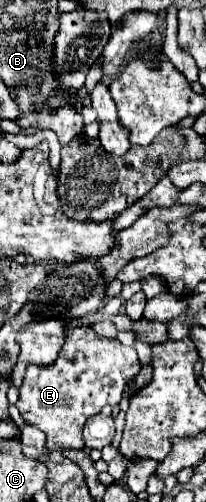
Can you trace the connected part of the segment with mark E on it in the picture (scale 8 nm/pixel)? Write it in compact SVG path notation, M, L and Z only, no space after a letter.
M70 326L68 334L66 334L66 342L58 354L58 358L48 364L48 366L28 366L26 376L22 380L20 386L20 398L16 402L22 418L26 424L42 430L48 438L48 448L50 450L58 450L58 448L74 448L74 450L82 450L84 442L82 442L82 428L86 424L86 420L90 416L96 416L106 404L114 406L120 402L122 398L122 390L126 386L126 382L130 378L134 378L142 364L138 360L136 350L132 348L132 362L128 352L124 352L128 346L120 344L118 340L110 340L110 338L102 338L98 336L92 328L88 326Z

